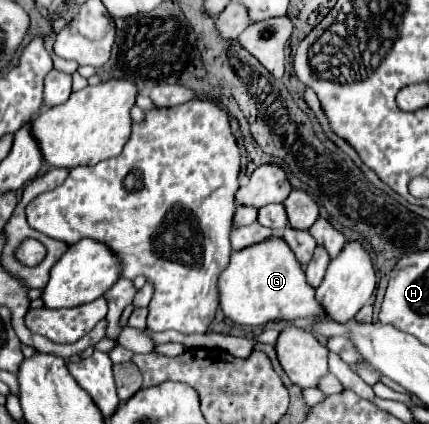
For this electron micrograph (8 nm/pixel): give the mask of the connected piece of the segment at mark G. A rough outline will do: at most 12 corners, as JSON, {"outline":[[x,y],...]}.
{"outline":[[282,239],[236,251],[218,279],[240,325],[318,317]]}

